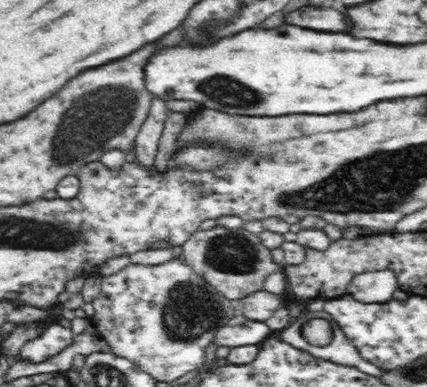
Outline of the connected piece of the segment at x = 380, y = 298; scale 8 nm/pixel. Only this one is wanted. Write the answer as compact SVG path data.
M394 269L368 271L350 281L347 293L361 303L386 304L399 289L398 273Z

